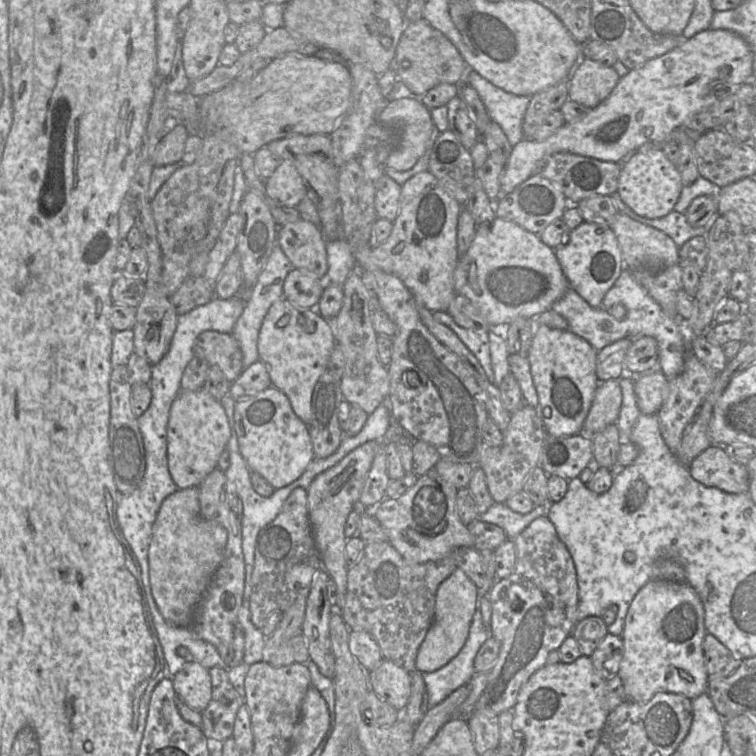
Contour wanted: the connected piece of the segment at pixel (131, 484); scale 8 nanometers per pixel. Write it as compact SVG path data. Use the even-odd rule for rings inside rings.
M127 365L115 367L110 379L111 414L109 425L109 465L114 482L121 495L128 495L137 490L146 473L146 453L144 441L131 405L132 383Z

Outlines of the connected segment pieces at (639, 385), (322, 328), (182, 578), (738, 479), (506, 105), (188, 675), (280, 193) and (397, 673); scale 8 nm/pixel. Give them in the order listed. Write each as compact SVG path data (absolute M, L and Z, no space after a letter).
M658 369L635 376L634 392L640 411L657 414L667 396L669 379Z
M286 298L277 300L263 320L258 336L259 360L265 365L272 386L288 397L294 413L304 423L311 418L313 389L328 369L336 344L331 323L315 308L297 307Z
M198 487L177 489L163 500L152 527L148 566L153 598L167 622L191 626L193 613L222 561L226 543L224 527L201 515Z
M711 445L689 465L691 476L706 487L726 493L749 491L749 473L746 465L736 462L723 446Z
M467 70L463 81L476 90L491 121L501 127L511 146L524 138L522 124L531 96L508 93L475 70Z
M187 662L175 675L169 677L178 699L200 713L205 710L212 695L208 669L197 662Z
M282 160L274 173L265 180L265 188L269 198L293 208L296 208L309 190L289 160Z
M383 659L369 672L371 690L399 712L403 712L410 698L411 675L395 663Z

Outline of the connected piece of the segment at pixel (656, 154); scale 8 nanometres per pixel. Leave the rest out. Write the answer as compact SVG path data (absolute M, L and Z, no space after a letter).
M645 145L621 165L617 193L636 214L658 219L674 210L684 187L677 165L665 155L662 145Z

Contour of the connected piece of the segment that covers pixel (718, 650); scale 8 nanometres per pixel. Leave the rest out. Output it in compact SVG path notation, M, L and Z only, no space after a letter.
M707 633L703 641L704 662L709 677L727 677L741 664L741 660L733 657L732 653L713 635Z

